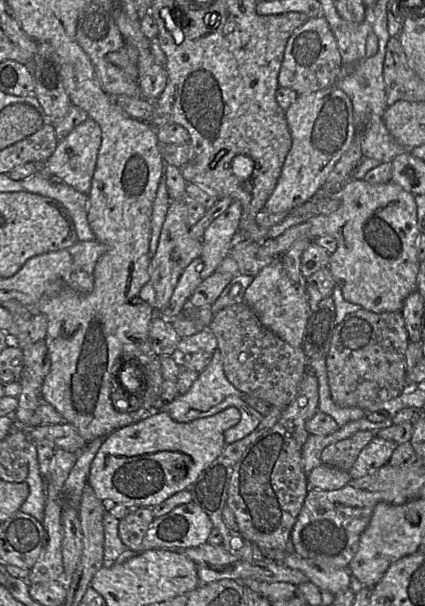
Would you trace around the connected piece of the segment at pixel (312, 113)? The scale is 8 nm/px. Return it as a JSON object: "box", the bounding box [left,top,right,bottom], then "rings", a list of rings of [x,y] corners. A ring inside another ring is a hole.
{"box":[263,86,356,213],"rings":[[[338,86],[299,95],[284,111],[292,143],[277,184],[264,205],[263,211],[268,213],[290,211],[309,201],[326,183],[356,135],[352,102]]]}

